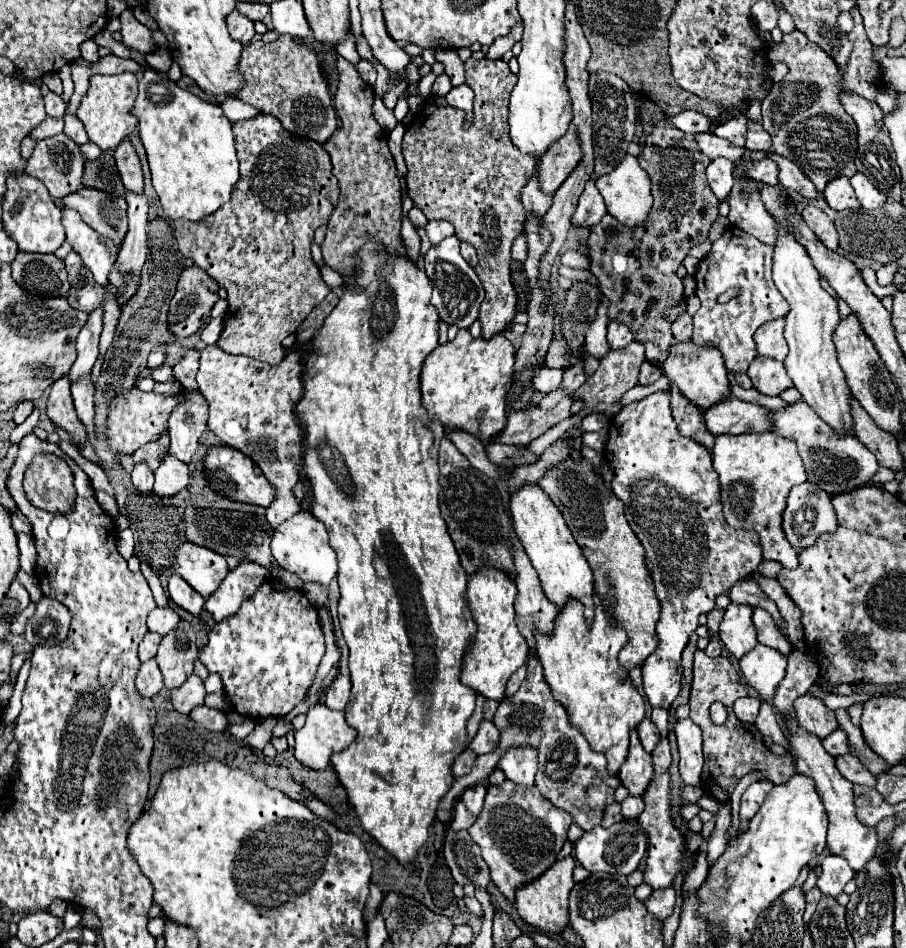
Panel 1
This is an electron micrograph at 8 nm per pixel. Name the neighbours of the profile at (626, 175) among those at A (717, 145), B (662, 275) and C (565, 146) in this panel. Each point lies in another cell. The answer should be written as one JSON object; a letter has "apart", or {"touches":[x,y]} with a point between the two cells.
{"A":"apart","B":{"touches":[650,205]},"C":"apart"}

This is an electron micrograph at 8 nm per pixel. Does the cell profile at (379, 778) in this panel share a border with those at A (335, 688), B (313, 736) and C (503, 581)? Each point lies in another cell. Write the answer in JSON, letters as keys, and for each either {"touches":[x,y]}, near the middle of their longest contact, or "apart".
{"A":{"touches":[350,692]},"B":{"touches":[350,743]},"C":{"touches":[470,639]}}

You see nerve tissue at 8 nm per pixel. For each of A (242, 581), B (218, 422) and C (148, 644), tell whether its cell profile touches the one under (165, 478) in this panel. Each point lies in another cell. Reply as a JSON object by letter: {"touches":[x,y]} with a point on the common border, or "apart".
{"A":"apart","B":"apart","C":"apart"}

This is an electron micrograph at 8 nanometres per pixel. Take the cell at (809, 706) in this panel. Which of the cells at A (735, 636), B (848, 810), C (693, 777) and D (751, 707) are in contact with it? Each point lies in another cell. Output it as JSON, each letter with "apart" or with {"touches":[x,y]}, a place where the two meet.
{"A":"apart","B":{"touches":[805,730]},"C":"apart","D":"apart"}

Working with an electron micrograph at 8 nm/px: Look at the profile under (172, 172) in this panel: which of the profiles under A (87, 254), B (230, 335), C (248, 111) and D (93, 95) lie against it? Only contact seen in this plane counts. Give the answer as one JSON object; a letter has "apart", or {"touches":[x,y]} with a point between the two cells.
{"A":"apart","B":{"touches":[233,186]},"C":{"touches":[225,114]},"D":{"touches":[134,103]}}

